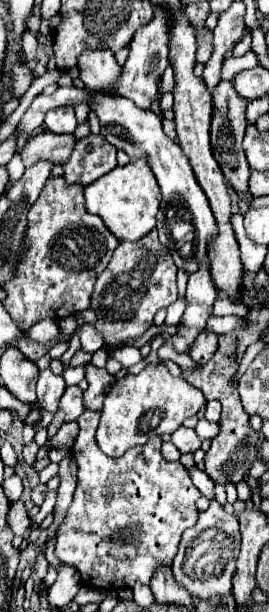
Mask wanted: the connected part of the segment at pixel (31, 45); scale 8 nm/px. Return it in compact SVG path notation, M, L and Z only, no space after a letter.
M27 28L23 37L22 37L22 42L23 42L23 50L25 54L30 57L30 58L35 58L37 55L37 39L34 34L32 34L29 29Z

